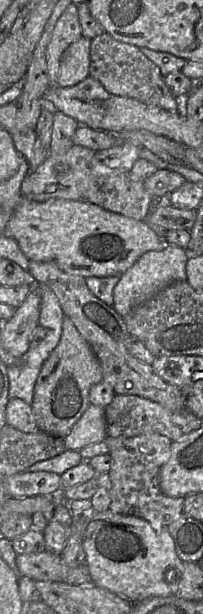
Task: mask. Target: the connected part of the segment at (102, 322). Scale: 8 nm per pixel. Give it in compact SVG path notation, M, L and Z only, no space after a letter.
M30 261L29 272L37 283L46 284L56 294L64 316L73 322L98 358L102 368L102 381L109 384L116 395L147 398L175 413L187 411L180 388L165 382L150 364L141 362L130 353L130 333L123 317L89 290L85 277L69 274L55 263L43 261Z

